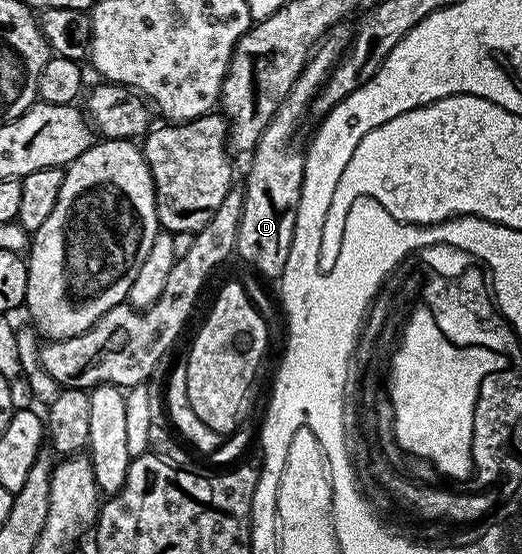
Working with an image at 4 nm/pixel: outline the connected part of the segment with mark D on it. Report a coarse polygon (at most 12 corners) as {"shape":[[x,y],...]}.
{"shape":[[351,40],[317,42],[263,131],[243,184],[235,253],[287,267],[305,174],[293,136]]}

